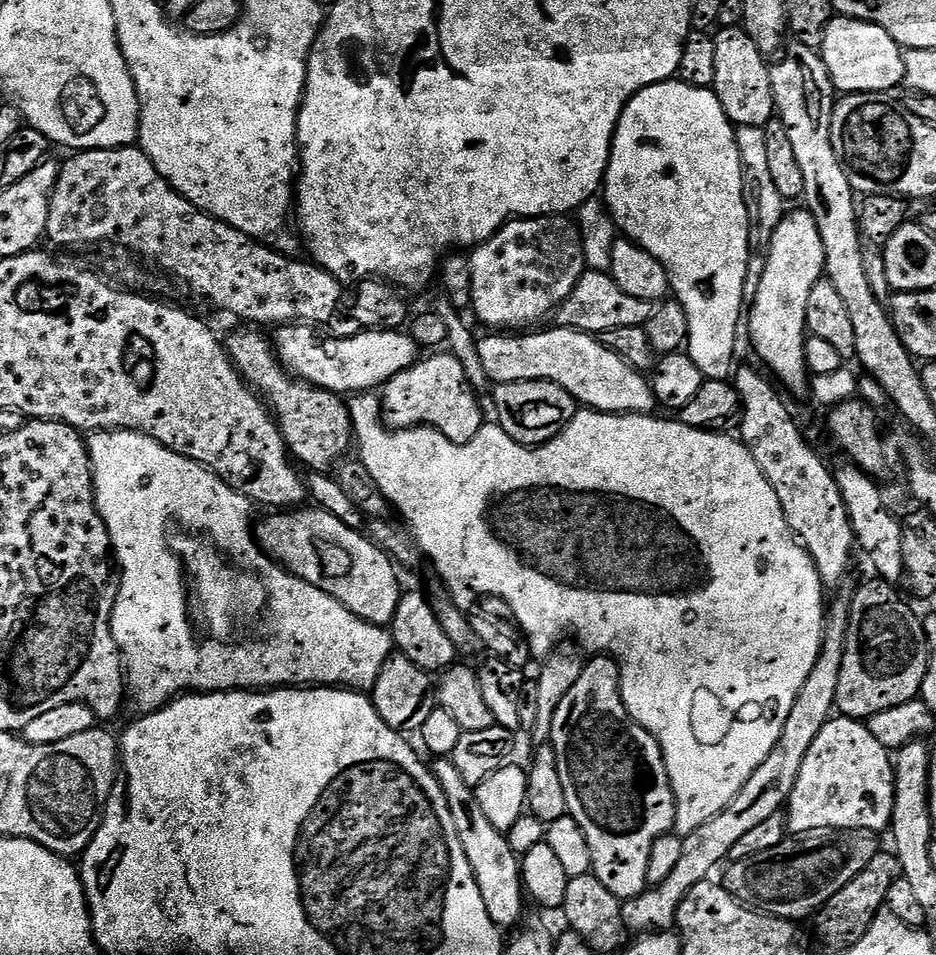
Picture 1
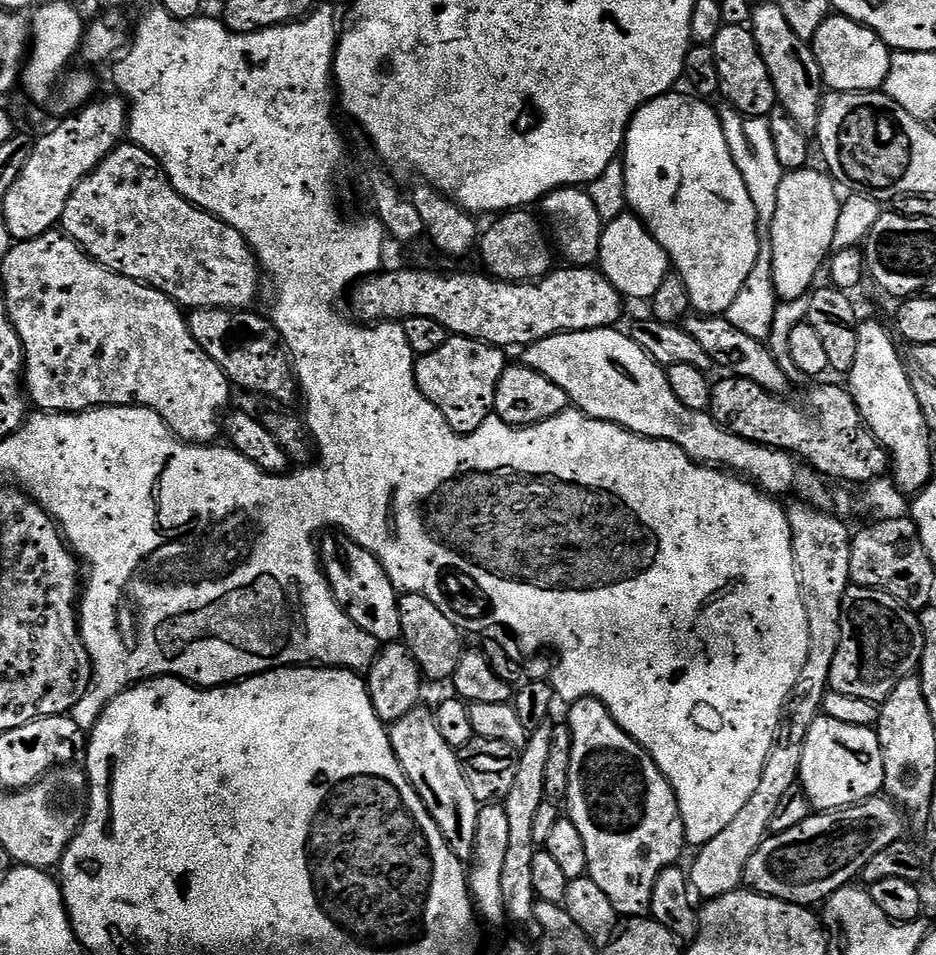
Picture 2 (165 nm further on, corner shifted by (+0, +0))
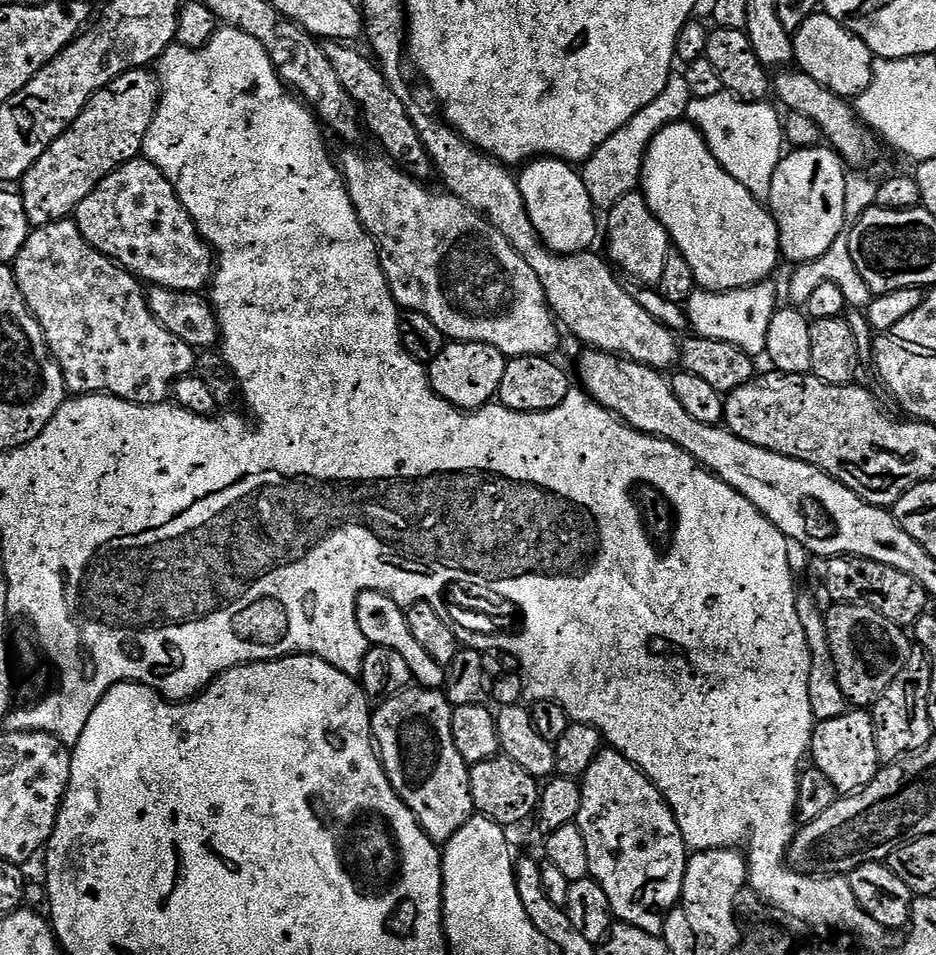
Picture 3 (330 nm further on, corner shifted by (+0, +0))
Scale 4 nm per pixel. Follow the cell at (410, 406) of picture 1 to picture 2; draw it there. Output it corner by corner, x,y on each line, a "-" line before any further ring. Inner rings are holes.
449,335
446,346
434,350
434,354
426,354
417,359
416,381
420,387
420,393
430,402
434,402
438,410
442,410
446,422
459,436
469,436
478,430
478,426
482,426
482,422
486,422
488,416
493,415
498,382
506,367
504,356
505,353
494,344
484,344
481,340
471,340
465,336

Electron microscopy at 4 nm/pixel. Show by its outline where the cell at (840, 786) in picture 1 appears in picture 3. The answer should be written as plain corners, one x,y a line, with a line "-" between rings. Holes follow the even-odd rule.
849,710
838,718
822,720
815,725
810,760
830,782
834,782
837,793
855,794
876,778
882,761
874,742
875,729
871,715
864,710

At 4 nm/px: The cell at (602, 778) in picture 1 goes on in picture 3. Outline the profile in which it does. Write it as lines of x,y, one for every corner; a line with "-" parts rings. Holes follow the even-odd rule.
611,746
601,748
598,758
590,762
590,770
586,770
580,780
580,789
582,810
578,810
575,823
586,841
586,854
590,857
589,877
600,883
602,890
606,890
612,915
619,923
646,930
646,934
651,936
663,937
664,919
668,917
668,911
680,903
682,878
686,874
690,855
690,849
682,838
682,830
678,830
672,807
664,800
652,779

